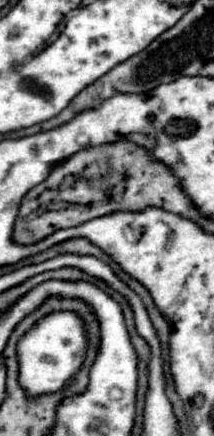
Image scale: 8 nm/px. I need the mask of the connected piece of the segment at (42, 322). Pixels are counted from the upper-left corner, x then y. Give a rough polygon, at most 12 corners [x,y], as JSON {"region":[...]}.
{"region":[[53,311],[17,341],[27,397],[67,389],[89,339],[73,311]]}

